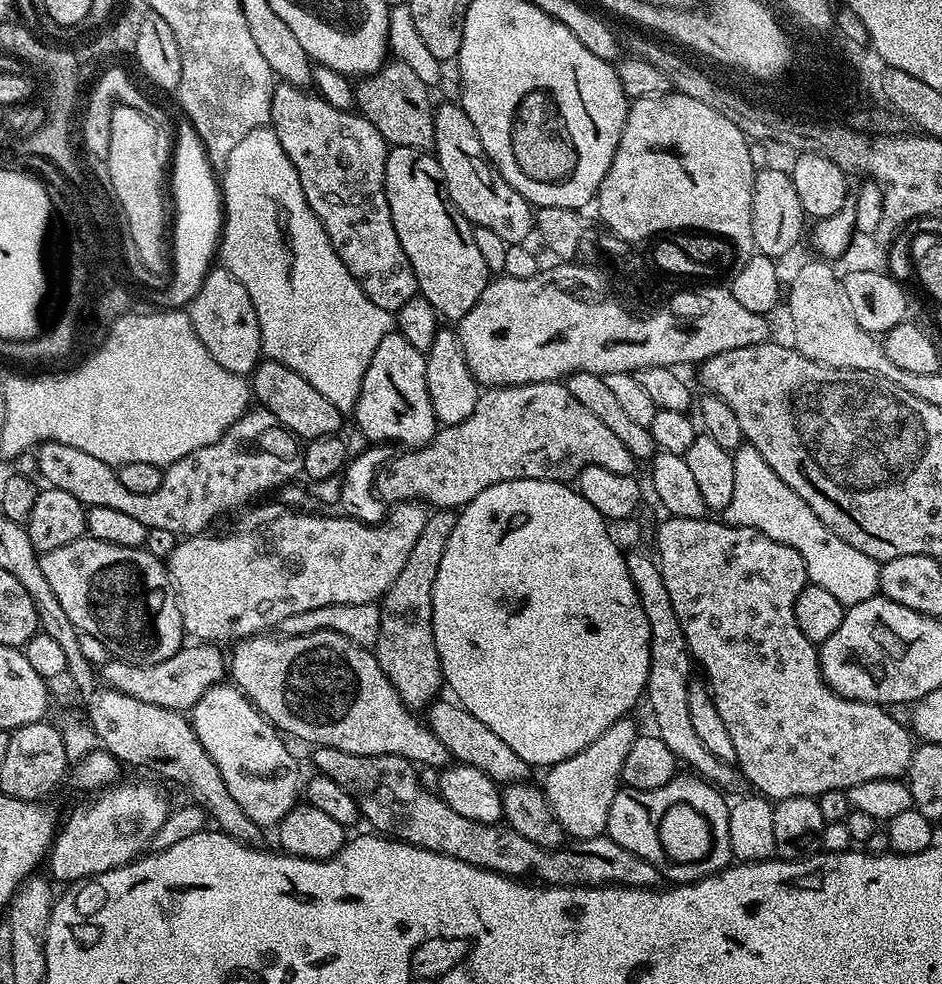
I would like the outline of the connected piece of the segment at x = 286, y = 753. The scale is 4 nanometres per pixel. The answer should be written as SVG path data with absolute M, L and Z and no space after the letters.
M228 682L213 684L202 698L190 710L190 721L196 732L197 740L208 752L214 766L221 772L225 784L230 790L231 797L242 806L246 817L253 820L261 829L279 825L287 812L295 808L298 797L302 792L302 780L300 784L300 768L292 757L290 749L284 745L285 737L278 729L255 707L238 687Z

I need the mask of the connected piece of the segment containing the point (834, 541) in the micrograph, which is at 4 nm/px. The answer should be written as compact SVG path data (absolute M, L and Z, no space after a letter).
M750 446L736 449L732 461L734 462L734 498L730 498L730 506L722 514L726 524L746 526L766 534L766 538L774 538L774 542L782 542L782 546L790 546L790 550L798 550L806 564L806 574L811 583L822 586L838 602L851 606L858 602L866 602L866 598L877 595L880 591L880 564L874 558L862 554L862 550L854 550L850 542L842 542L838 534L834 534L782 482L766 464L766 458L758 454Z

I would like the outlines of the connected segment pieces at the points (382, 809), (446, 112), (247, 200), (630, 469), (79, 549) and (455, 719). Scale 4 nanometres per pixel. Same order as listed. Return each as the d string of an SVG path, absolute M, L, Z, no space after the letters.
M317 747L312 756L315 771L321 776L330 778L330 782L338 782L346 794L356 804L361 817L368 819L369 829L383 834L393 840L403 840L406 844L413 844L431 852L437 852L450 858L458 858L458 862L466 862L470 866L486 868L489 872L500 872L504 876L513 878L528 878L533 876L533 881L543 882L548 886L583 886L585 888L607 888L619 886L621 888L652 888L658 880L656 869L651 868L638 854L630 854L626 846L618 846L608 835L595 836L585 840L576 840L567 846L549 850L530 842L530 838L522 838L513 828L500 824L483 824L474 822L472 818L462 818L462 814L454 814L450 806L435 791L427 792L420 785L416 777L417 769L414 764L402 756L355 756L344 753L342 750Z
M459 102L444 104L435 109L434 142L432 148L437 162L442 166L444 189L450 194L454 206L465 216L468 223L491 230L498 234L508 245L523 245L534 232L534 208L528 199L506 178L489 160L482 142L478 138L478 130L474 130L474 122L466 114Z
M270 126L250 130L250 134L246 134L246 138L242 138L242 142L234 146L234 150L230 150L228 167L222 172L222 212L222 235L218 245L218 256L219 259L224 259L221 260L222 267L234 274L234 278L238 278L242 286L246 286L246 294L250 294L250 302L254 302L263 355L274 362L282 362L282 366L290 366L290 370L294 370L294 374L302 374L302 378L306 378L306 382L310 382L310 386L314 386L314 390L318 390L322 398L334 402L337 410L345 414L351 413L358 402L362 378L370 366L370 358L374 358L374 350L378 350L378 342L382 342L382 338L386 338L386 334L393 331L394 316L393 313L382 310L382 306L374 306L374 302L366 298L362 286L358 286L358 282L346 270L346 266L342 266L342 258L338 258L322 222L316 217L314 210L310 210L306 194L302 194L302 182L298 182L298 170L294 170L294 162L286 158L286 150L282 150L282 142L278 142L278 134Z
M538 382L537 384L508 384L505 388L489 387L481 391L478 406L466 422L441 427L430 443L422 448L401 451L401 456L388 460L374 476L374 492L388 503L388 506L423 502L433 509L450 508L459 510L468 504L482 490L498 482L511 480L558 480L575 481L576 475L586 466L606 466L614 474L633 475L638 461L621 439L590 410L582 406L570 390L560 382Z
M81 538L70 542L70 546L58 546L58 550L39 553L42 573L54 590L59 605L79 633L90 634L106 646L109 657L127 664L150 666L166 662L185 643L186 633L182 622L180 599L168 574L167 563L150 554L145 547L114 546L91 538Z
M437 699L428 705L426 725L433 732L433 736L446 746L455 763L474 766L474 770L482 770L482 774L486 774L498 786L523 784L529 779L530 765L522 758L518 758L518 754L514 754L514 750L510 750L510 746L506 746L506 742L502 742L502 738L498 738L498 734L494 734L490 726L478 722L474 714L470 714L451 699L448 699L449 701L444 699Z

